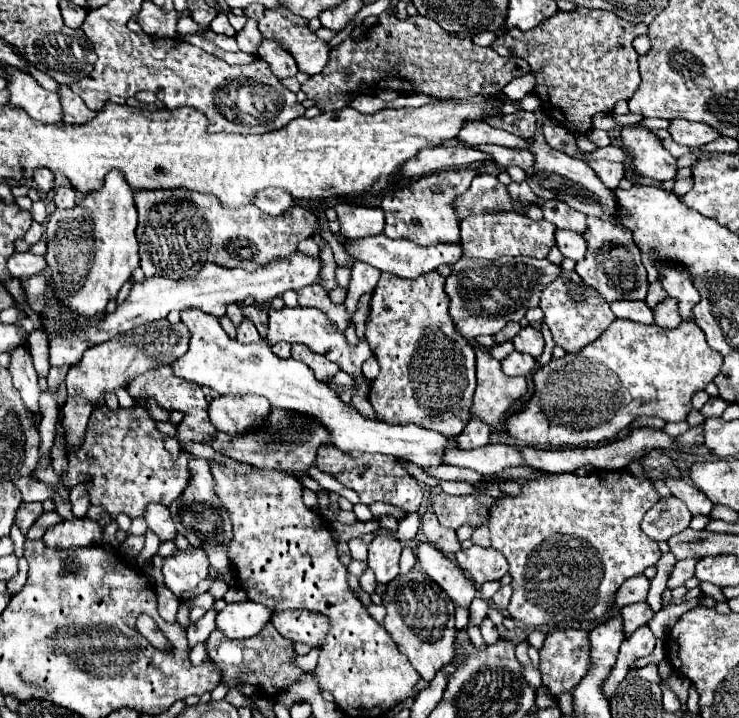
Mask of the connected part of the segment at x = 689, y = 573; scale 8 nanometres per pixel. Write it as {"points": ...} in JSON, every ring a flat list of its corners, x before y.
{"points":[[689,558,689,560,679,560,673,568,673,574,669,576,667,580,667,588,677,588,677,586,683,586,685,580,693,578,695,574,695,564,697,564,697,558]]}

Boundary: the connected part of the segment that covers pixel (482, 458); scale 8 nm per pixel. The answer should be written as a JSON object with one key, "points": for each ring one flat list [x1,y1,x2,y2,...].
{"points":[[487,444,485,448,477,450,449,450,445,452,445,462,451,466,475,470,486,480,506,468,527,466,515,446,503,444]]}

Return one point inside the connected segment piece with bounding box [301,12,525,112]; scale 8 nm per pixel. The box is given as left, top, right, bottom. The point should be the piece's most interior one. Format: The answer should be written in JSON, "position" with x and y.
{"position":[415,55]}

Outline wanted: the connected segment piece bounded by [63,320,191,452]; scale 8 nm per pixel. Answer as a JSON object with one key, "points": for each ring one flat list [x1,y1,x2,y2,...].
{"points":[[159,320,157,324,145,324,137,328,137,332,127,332,125,336,117,336,113,340,101,342,89,348,77,366,71,366,67,373,67,404,63,408,63,428,67,434,67,452,77,448,85,436,85,428,89,422,89,412,93,412,91,400,103,402,103,392,113,392,115,388,125,388,129,380,135,376,149,372,161,364,169,364,169,360,177,360,189,348,191,332,187,328,173,328,169,320]]}

